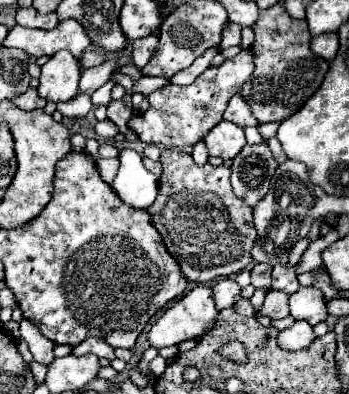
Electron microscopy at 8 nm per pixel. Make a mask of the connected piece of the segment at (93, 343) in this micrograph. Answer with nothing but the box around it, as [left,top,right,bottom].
[72,338,114,360]

